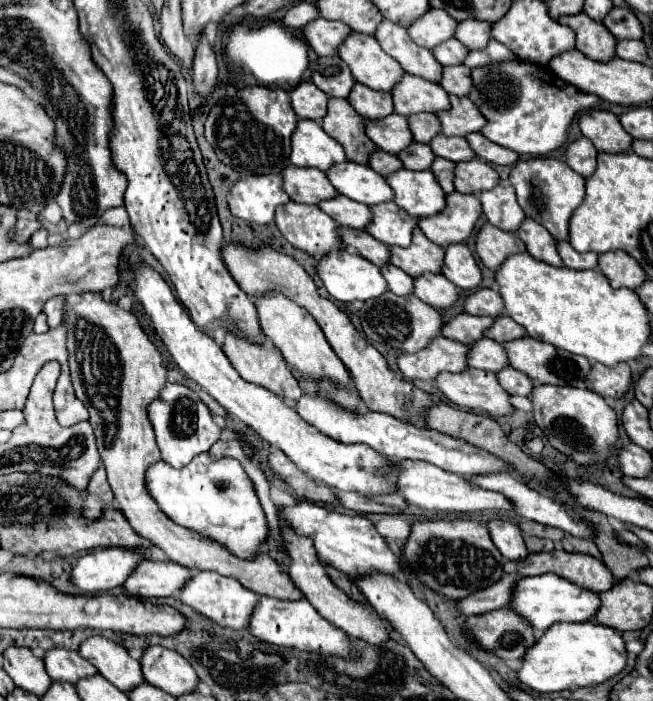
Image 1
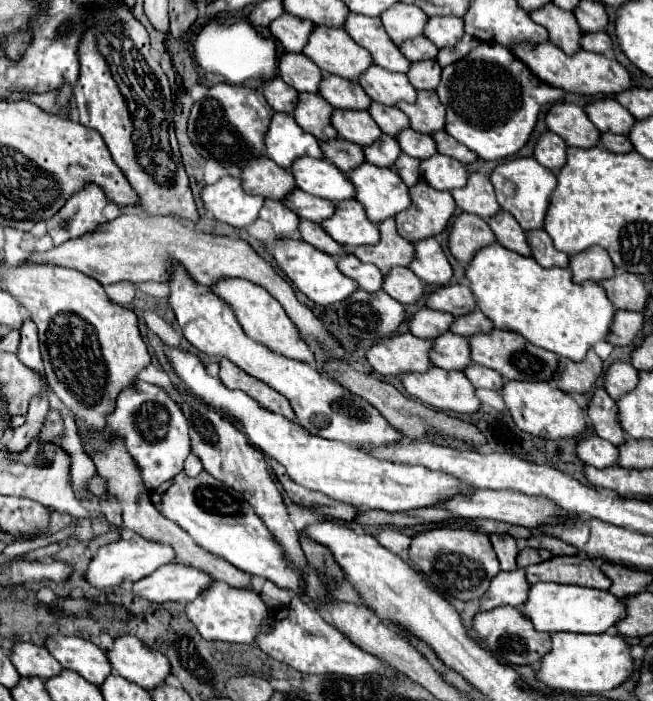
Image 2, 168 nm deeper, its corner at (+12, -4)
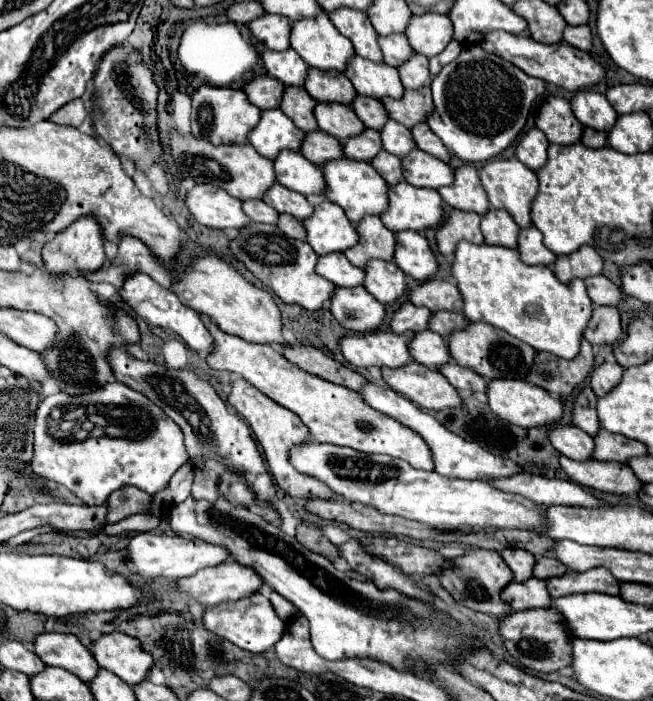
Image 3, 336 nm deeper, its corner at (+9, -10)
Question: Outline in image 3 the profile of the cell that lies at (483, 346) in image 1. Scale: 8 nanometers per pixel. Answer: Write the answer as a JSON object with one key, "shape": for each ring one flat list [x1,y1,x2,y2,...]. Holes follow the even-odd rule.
{"shape":[[431,330,415,332,409,346,411,346,411,358,429,368,437,368,451,360,451,356,447,352,447,342]]}

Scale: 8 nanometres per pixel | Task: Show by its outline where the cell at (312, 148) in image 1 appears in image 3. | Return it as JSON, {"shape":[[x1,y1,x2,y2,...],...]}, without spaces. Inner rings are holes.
{"shape":[[279,108,261,110,259,124,247,134,249,144,265,158,275,160,281,150,299,150,303,132]]}

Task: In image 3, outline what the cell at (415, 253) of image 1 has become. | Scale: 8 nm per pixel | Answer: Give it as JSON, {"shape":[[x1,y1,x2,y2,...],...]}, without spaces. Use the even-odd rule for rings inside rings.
{"shape":[[365,216,359,224,355,224,355,230,359,232,359,244,343,252,353,266,365,268,369,258,393,260,395,234,381,222,379,216]]}

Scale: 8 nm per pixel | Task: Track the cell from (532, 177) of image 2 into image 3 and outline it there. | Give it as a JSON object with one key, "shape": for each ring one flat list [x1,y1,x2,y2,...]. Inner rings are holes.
{"shape":[[495,158,485,162,485,166,479,170,481,184,487,192,489,204,493,208,503,208,511,214,511,218,517,222,517,226,527,228,531,226,531,202,537,190,537,176,533,170,529,170,525,164,521,164,517,158]]}

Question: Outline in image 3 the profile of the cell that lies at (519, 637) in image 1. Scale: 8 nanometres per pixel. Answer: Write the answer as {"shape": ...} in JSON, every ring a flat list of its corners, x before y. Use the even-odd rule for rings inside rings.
{"shape":[[535,608,523,612,511,612,499,626,501,636,509,654,521,662,521,666,537,672,557,672,571,666,571,632,567,626,551,612,551,608]]}

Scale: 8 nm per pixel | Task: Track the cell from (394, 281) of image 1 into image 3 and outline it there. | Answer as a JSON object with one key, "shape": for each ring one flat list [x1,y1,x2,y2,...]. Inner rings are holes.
{"shape":[[331,252,327,256,321,256,317,260,315,272,333,282,335,286,355,288,363,284,363,270,349,264,349,260,341,252]]}

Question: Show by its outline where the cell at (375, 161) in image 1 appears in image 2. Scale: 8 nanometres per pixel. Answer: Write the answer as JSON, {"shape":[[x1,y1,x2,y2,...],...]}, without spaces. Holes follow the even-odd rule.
{"shape":[[330,140,322,142,322,152,328,160,332,160,342,172,350,172,356,166,364,164,364,150,358,144,346,140]]}

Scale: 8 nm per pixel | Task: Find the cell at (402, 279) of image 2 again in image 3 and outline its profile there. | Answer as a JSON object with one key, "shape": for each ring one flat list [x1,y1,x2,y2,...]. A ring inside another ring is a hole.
{"shape":[[369,260,363,280,363,288,375,296,381,304,395,302,401,294,405,294,405,274,399,272,395,262,385,260]]}

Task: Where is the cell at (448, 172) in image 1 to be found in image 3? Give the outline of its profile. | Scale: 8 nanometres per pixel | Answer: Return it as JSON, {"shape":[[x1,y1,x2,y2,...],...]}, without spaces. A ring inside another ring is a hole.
{"shape":[[383,150,383,152,379,152,379,156,375,156,371,160,371,166,383,176,383,180,387,180,387,184,397,184,403,180,399,156,393,156,393,154]]}

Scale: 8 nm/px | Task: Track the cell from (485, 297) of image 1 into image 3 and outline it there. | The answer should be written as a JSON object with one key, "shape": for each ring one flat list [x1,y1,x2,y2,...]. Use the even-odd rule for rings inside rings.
{"shape":[[425,280,409,290,409,300,417,306,425,306,431,312,437,310,449,310,449,312,461,312,463,300,455,284,443,282,443,280]]}

